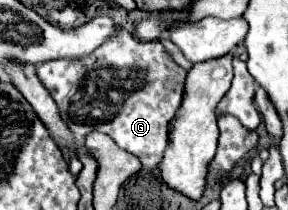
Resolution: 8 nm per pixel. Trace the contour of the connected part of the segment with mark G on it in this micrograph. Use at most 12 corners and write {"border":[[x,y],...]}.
{"border":[[116,36],[44,62],[76,138],[98,130],[160,164],[186,70]]}

